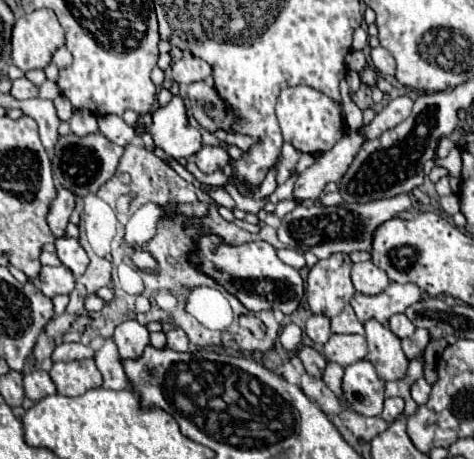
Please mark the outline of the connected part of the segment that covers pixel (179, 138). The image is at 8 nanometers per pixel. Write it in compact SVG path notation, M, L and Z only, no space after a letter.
M174 95L168 105L152 113L150 135L154 143L170 157L192 157L202 147L200 129L192 127L186 117L186 107L180 95Z

